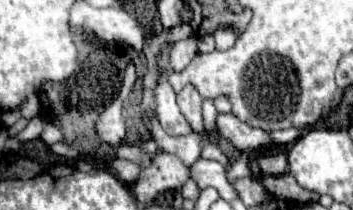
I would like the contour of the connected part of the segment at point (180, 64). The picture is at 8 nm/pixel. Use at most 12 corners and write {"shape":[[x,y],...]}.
{"shape":[[194,38],[178,40],[170,52],[170,66],[184,70],[196,52]]}

